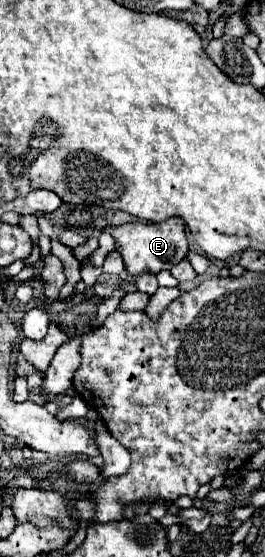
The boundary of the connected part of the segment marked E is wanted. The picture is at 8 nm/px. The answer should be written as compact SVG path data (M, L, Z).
M170 218L162 224L122 224L122 226L110 226L108 232L116 240L116 252L124 260L124 268L130 276L142 276L142 274L158 274L162 270L170 270L174 264L184 260L188 252L188 240L184 232L184 222L178 218Z

